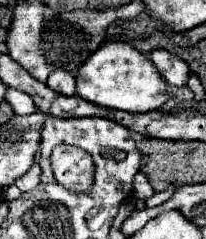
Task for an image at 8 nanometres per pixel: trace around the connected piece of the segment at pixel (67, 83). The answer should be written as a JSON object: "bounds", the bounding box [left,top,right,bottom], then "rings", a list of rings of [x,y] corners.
{"bounds":[47,70,75,96],"rings":[[[55,70],[47,78],[47,86],[65,96],[75,96],[75,76],[67,70]]]}

